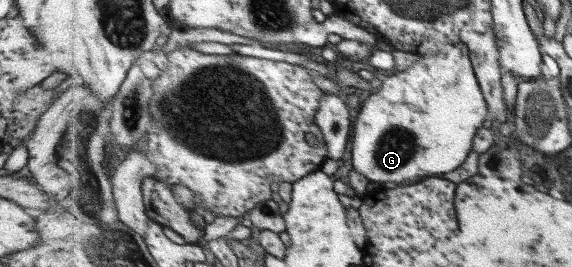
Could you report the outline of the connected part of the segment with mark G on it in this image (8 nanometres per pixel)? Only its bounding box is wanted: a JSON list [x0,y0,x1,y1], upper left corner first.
[351,43,490,186]

